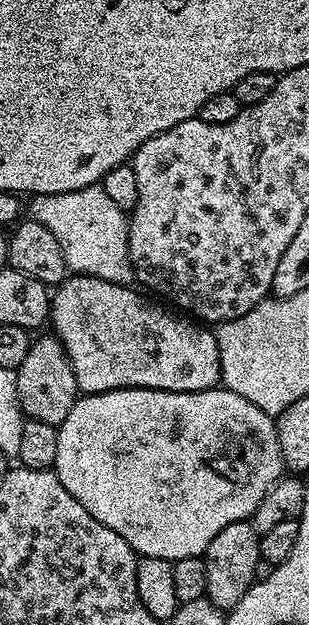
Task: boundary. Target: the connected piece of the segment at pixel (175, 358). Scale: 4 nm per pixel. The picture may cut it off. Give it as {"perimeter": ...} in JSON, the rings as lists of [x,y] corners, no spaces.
{"perimeter":[[[73,274],[66,277],[60,286],[56,287],[55,293],[51,298],[51,330],[57,339],[63,344],[63,348],[67,352],[67,356],[71,360],[71,366],[75,372],[77,380],[77,389],[82,395],[86,394],[102,394],[108,390],[126,390],[127,388],[143,388],[144,390],[174,390],[175,392],[191,392],[192,390],[211,390],[221,382],[221,365],[219,364],[219,344],[217,343],[217,335],[212,329],[201,328],[205,330],[197,330],[198,323],[196,321],[188,322],[185,318],[176,318],[172,314],[172,309],[164,310],[160,306],[160,301],[154,300],[152,297],[144,298],[134,287],[129,284],[120,282],[108,282],[107,280],[99,280],[95,276],[87,276],[86,274]]]}

